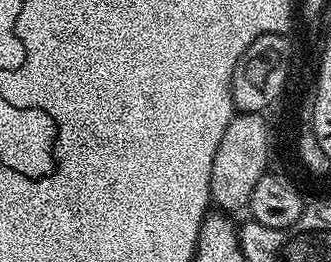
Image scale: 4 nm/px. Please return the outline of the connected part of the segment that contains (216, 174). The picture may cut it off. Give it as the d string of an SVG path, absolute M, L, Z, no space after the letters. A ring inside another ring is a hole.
M238 113L224 129L220 145L216 145L216 158L212 160L212 181L210 197L215 208L226 213L235 213L247 206L252 197L252 189L260 182L260 177L268 174L270 163L270 131L266 128L267 116L262 113Z

